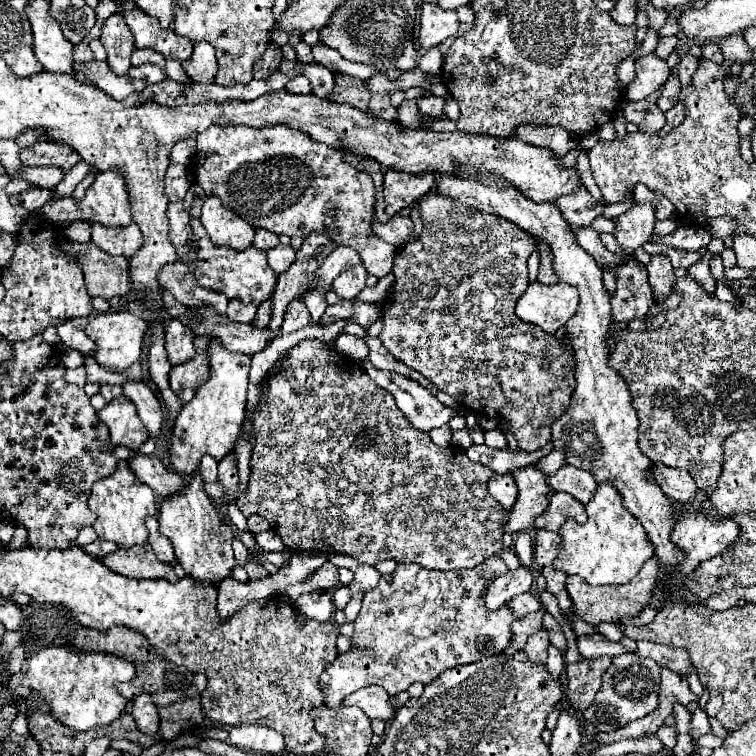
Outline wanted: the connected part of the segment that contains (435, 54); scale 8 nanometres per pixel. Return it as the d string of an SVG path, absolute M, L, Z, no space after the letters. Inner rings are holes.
M431 48L423 54L423 58L419 60L419 68L427 74L439 74L443 66L443 54L439 52L439 48Z

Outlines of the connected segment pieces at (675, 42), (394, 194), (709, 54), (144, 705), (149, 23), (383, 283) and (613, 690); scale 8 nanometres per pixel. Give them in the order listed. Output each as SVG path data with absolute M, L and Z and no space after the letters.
M671 36L671 38L661 38L659 40L659 44L657 44L657 50L655 50L655 54L659 56L659 58L667 58L673 50L677 50L679 48L679 38L677 36Z
M387 170L383 180L385 194L385 212L395 216L401 208L415 204L421 196L425 196L435 186L435 174L431 176L411 176L407 172Z
M705 44L703 46L703 58L707 58L707 60L715 60L715 62L723 62L725 58L723 58L723 52L721 52L721 48L717 46L717 44Z
M147 692L139 694L133 700L131 714L133 714L135 722L137 722L137 728L143 734L149 734L149 736L157 734L157 730L159 730L159 714L157 714L157 706L151 702L151 698L147 696Z
M119 4L119 8L135 36L135 48L149 48L165 58L177 58L179 62L187 62L191 58L193 44L185 36L175 34L171 28L159 28L159 20L139 14L139 8L133 4Z
M393 273L379 279L378 283L373 287L366 286L362 292L357 296L357 300L362 302L381 302L389 296L393 291L395 284L395 277Z
M635 652L613 658L613 664L603 674L603 688L597 692L595 704L587 708L587 714L583 714L583 718L589 720L599 732L613 732L629 724L631 720L651 714L659 706L659 674L661 668L655 660L641 658Z

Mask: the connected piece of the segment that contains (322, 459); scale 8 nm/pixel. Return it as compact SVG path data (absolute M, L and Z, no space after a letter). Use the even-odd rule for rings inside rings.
M303 340L297 346L293 346L291 354L283 356L283 360L285 360L283 370L267 380L269 392L265 398L261 398L259 408L253 418L255 448L251 456L249 490L235 502L237 508L243 512L243 516L259 514L265 520L269 520L271 530L281 536L285 548L289 548L293 554L307 552L307 550L317 550L325 554L341 552L369 566L375 566L381 560L393 558L395 562L415 562L419 566L433 568L433 570L459 570L459 568L475 568L477 564L485 562L487 558L503 550L503 526L507 524L507 512L503 512L503 506L487 490L487 482L493 476L491 468L471 462L465 456L463 448L457 448L457 454L455 454L451 446L445 446L445 448L435 446L427 432L417 430L403 416L403 412L397 408L395 398L390 392L378 387L360 365L345 360L335 348L329 348L321 344L319 340Z

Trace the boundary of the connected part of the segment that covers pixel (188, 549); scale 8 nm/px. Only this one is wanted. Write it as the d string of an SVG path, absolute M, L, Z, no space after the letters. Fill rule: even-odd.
M199 470L191 476L185 490L175 496L169 496L163 502L159 514L159 530L171 540L179 564L183 566L187 576L195 580L197 586L219 584L223 578L231 576L235 568L235 556L231 548L233 528L221 520L213 502L205 494Z

